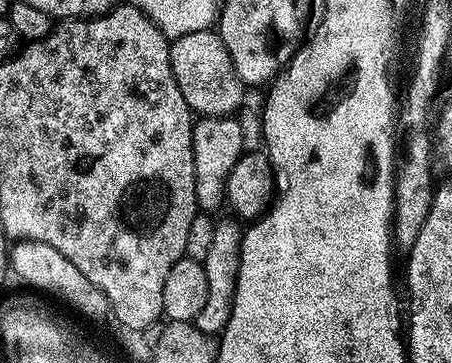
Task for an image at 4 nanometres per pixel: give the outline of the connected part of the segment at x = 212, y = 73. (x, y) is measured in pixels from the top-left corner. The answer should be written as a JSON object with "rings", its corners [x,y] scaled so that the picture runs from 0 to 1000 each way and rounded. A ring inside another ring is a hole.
{"rings":[[[480,83],[416,91],[383,110],[376,124],[376,176],[389,234],[431,320],[509,322],[538,292],[535,270],[546,242],[535,215],[518,198],[513,157]]]}

